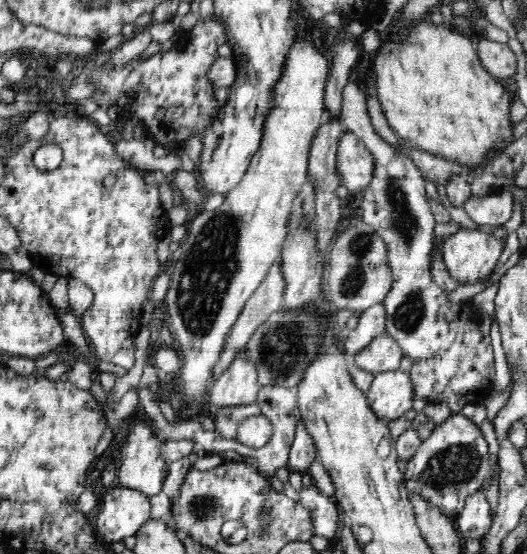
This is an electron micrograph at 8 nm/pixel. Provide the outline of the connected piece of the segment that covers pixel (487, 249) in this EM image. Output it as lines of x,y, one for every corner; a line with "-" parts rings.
460,229
455,235
440,240
438,251
453,279
457,280
461,285
473,285
486,279
492,273
498,263
499,256
505,253
504,246
505,243
497,241
492,233

